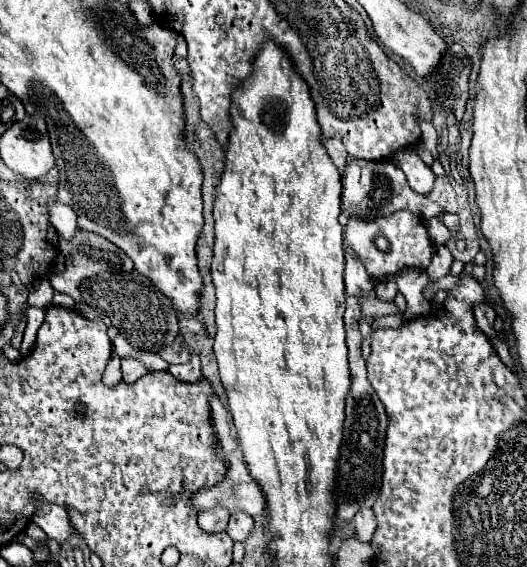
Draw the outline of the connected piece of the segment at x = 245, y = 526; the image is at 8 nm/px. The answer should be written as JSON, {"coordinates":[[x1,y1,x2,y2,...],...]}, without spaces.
{"coordinates":[[230,515,226,531,234,541,244,541,254,527,254,519,250,515]]}

